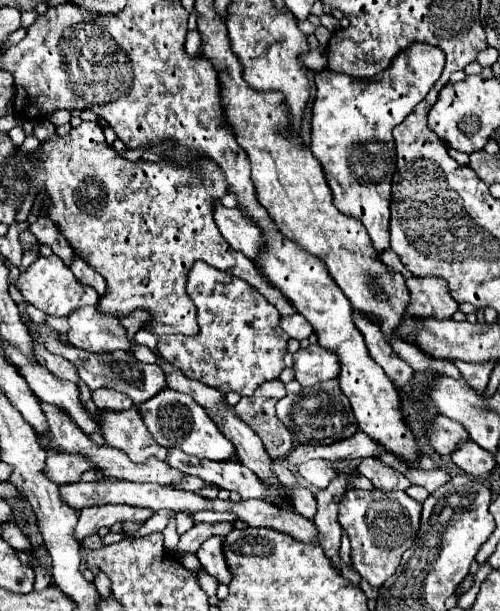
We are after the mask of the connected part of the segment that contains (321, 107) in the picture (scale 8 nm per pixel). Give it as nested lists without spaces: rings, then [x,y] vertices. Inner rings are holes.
[[[414,43],[408,49],[402,49],[388,69],[366,81],[338,75],[328,69],[316,73],[310,151],[322,163],[334,195],[334,205],[344,215],[362,221],[378,253],[390,249],[390,183],[396,169],[392,129],[426,97],[442,75],[444,61],[446,55],[440,47]],[[324,125],[330,127],[330,133],[324,133]]]

